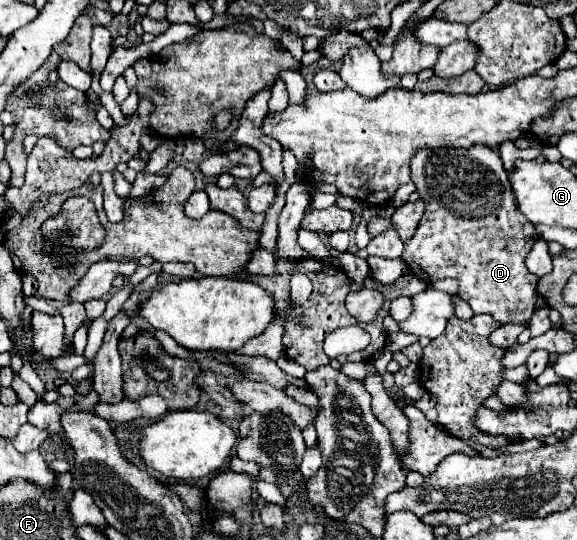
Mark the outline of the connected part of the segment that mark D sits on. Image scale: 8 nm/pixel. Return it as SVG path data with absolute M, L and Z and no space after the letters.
M420 149L410 161L410 175L422 201L426 203L424 217L414 237L404 243L402 251L402 259L410 265L412 273L426 283L454 277L460 281L458 297L464 299L474 313L488 313L502 325L528 323L534 313L532 293L536 291L538 277L526 269L524 259L538 235L534 225L524 219L514 201L508 173L504 173L498 149Z

